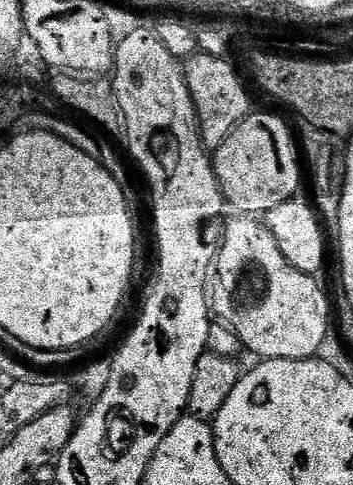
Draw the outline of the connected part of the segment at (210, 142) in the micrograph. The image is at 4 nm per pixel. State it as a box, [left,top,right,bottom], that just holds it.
[184,52,251,151]

